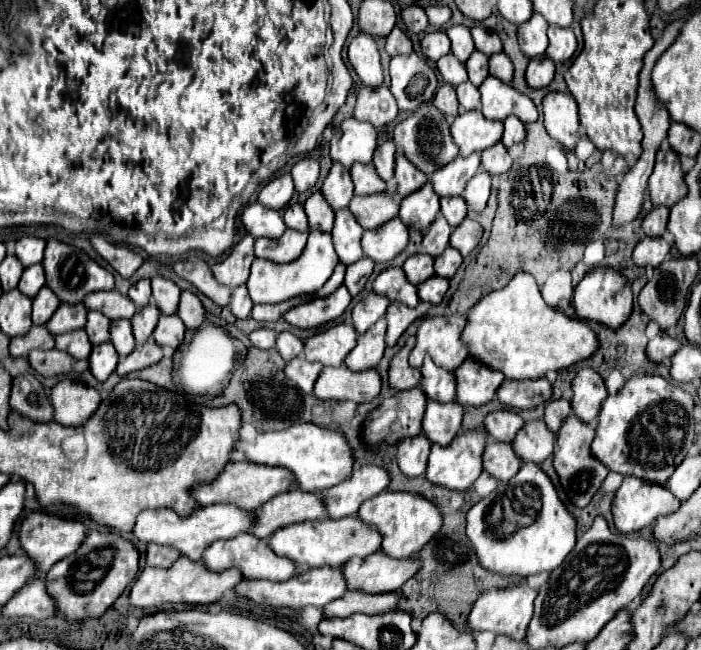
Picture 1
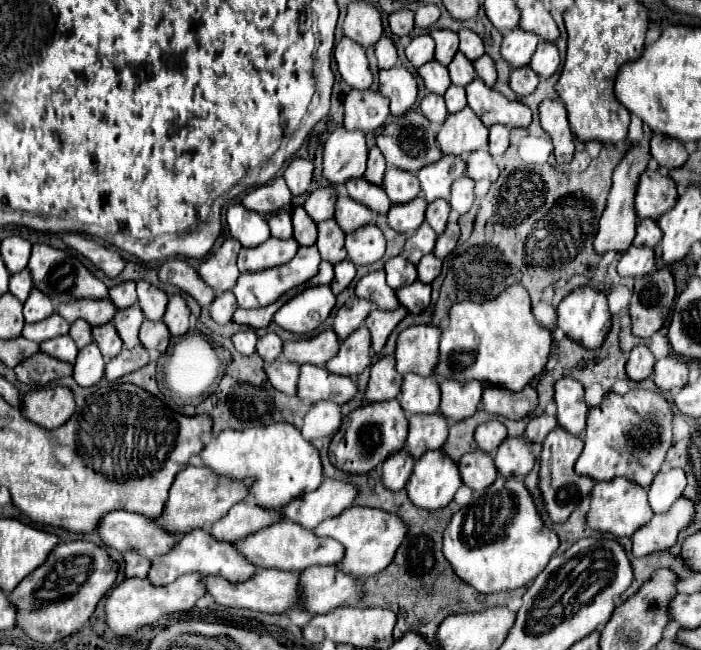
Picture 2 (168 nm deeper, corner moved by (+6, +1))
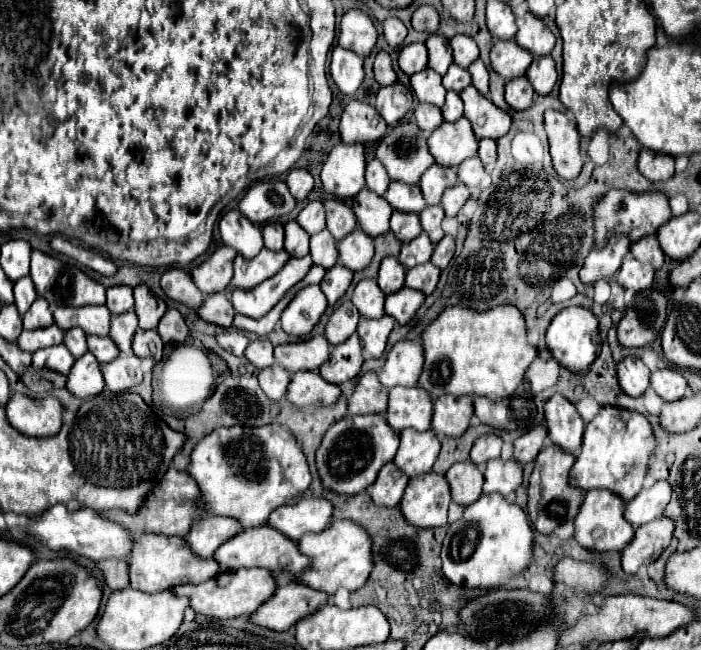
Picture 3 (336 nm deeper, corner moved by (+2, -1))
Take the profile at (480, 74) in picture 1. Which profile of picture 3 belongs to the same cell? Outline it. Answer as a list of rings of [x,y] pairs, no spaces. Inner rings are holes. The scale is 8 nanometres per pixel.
[[[452,63],[452,65],[450,65],[450,69],[448,69],[448,73],[444,75],[442,83],[444,83],[444,87],[446,87],[446,89],[452,89],[452,91],[460,93],[462,89],[466,89],[466,87],[472,83],[472,77],[468,75],[468,71],[466,71],[466,69],[462,69],[460,65]]]

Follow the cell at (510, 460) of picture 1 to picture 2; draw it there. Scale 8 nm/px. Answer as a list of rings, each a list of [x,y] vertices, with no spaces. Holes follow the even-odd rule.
[[[484,451],[466,453],[458,461],[458,471],[460,471],[462,483],[478,493],[484,491],[488,485],[492,485],[492,481],[496,479],[496,467],[492,463],[492,457]]]

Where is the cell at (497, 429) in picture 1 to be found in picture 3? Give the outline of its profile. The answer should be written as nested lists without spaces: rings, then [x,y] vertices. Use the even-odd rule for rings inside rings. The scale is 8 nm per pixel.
[[[486,433],[486,435],[480,435],[476,441],[474,441],[474,447],[470,451],[470,459],[476,463],[476,465],[484,465],[486,461],[490,459],[498,459],[500,457],[500,449],[502,449],[502,439],[494,433]]]

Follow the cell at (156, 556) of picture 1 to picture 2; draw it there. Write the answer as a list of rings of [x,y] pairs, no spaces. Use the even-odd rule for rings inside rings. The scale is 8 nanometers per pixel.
[[[124,553],[124,577],[146,577],[150,561],[138,553]]]

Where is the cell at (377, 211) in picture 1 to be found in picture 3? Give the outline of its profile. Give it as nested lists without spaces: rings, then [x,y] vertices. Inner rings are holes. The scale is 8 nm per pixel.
[[[330,199],[324,205],[326,205],[326,227],[328,227],[328,231],[338,241],[344,239],[348,233],[352,233],[352,229],[358,223],[352,207],[340,199]]]

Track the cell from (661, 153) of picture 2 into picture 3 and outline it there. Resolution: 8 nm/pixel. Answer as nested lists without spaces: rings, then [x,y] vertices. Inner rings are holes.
[[[642,149],[638,169],[650,181],[668,181],[674,175],[674,157]]]

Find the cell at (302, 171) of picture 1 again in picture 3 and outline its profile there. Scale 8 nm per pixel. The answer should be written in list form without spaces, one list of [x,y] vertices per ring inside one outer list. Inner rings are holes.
[[[292,169],[288,175],[286,175],[286,183],[290,187],[290,193],[302,201],[308,197],[308,193],[312,191],[314,187],[314,177],[308,169]]]

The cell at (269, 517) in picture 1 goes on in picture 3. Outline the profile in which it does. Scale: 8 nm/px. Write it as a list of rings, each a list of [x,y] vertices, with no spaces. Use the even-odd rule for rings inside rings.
[[[208,515],[190,529],[186,541],[190,543],[192,551],[196,551],[196,555],[212,557],[216,547],[220,547],[220,543],[232,539],[240,531],[244,531],[244,527],[236,519]]]

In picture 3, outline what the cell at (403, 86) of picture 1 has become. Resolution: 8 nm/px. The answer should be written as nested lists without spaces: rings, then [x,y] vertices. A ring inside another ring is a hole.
[[[396,81],[392,85],[380,87],[376,109],[380,111],[380,115],[384,115],[388,125],[394,125],[412,111],[412,103],[414,103],[412,91],[400,81]]]

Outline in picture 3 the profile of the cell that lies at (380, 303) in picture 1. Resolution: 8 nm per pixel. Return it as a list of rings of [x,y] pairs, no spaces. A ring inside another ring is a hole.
[[[344,301],[332,315],[330,321],[326,325],[326,337],[332,345],[340,345],[344,343],[344,339],[348,339],[348,335],[352,335],[356,331],[360,323],[360,311],[352,305],[352,301]]]

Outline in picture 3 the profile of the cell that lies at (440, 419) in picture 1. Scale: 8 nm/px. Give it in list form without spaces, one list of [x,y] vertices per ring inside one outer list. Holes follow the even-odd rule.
[[[432,429],[400,431],[400,449],[394,457],[394,463],[410,477],[428,473],[440,453],[440,441]]]

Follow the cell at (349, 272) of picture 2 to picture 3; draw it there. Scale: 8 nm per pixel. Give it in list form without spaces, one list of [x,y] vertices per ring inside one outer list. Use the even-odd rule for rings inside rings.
[[[340,263],[326,271],[326,277],[320,283],[320,287],[322,287],[324,295],[328,297],[330,305],[334,305],[348,291],[348,287],[352,283],[352,277],[354,277],[354,273],[348,267],[342,267]]]

